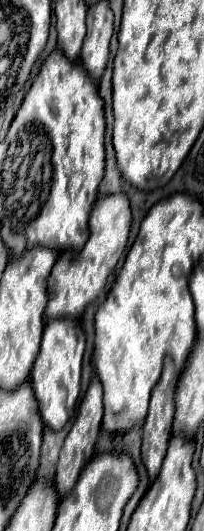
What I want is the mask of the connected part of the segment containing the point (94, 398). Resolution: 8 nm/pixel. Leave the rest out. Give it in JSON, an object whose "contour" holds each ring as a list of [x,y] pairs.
{"contour":[[[94,375],[90,385],[88,385],[88,391],[78,407],[78,415],[76,415],[76,421],[64,441],[64,447],[60,451],[60,461],[58,461],[58,467],[56,467],[56,489],[58,489],[58,495],[64,497],[76,483],[78,475],[80,475],[80,469],[86,465],[86,461],[90,461],[90,457],[94,455],[94,443],[96,443],[96,437],[98,437],[98,431],[100,431],[100,421],[102,421],[102,383],[98,381],[98,377]]]}

